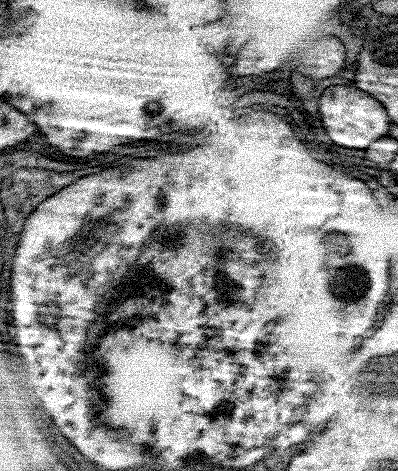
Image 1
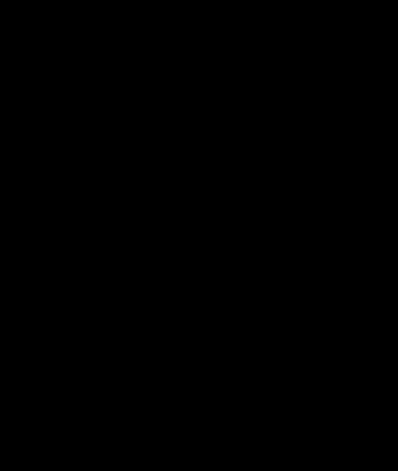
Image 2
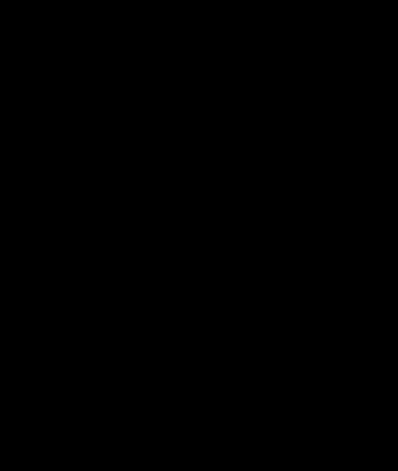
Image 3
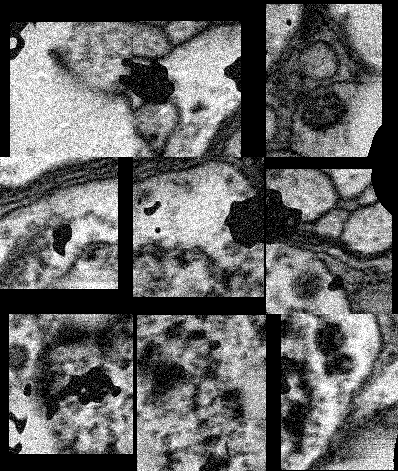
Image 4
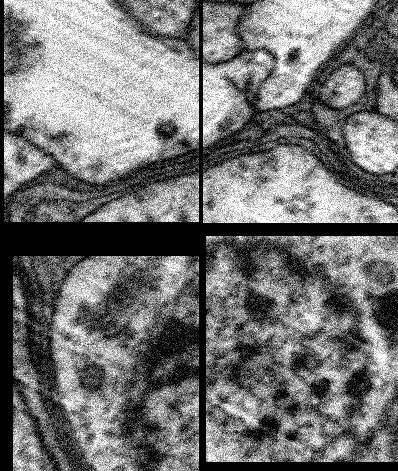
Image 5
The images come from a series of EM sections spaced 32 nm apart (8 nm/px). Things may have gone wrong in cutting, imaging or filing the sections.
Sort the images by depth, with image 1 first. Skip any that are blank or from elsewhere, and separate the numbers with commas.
1, 5, 4

